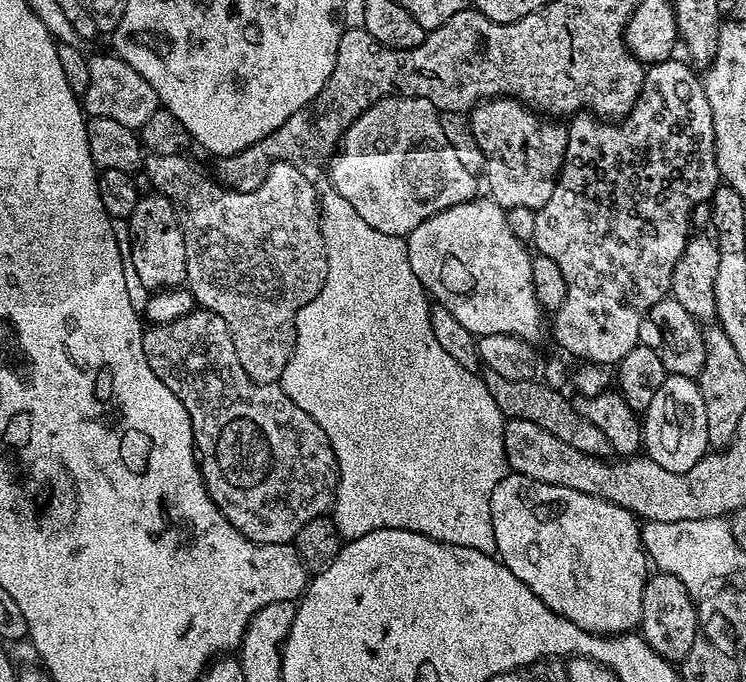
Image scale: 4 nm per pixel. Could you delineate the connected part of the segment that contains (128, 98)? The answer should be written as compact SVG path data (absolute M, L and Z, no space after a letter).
M88 56L90 66L90 82L88 89L82 93L82 107L89 117L101 116L114 118L114 122L122 122L122 126L139 130L141 126L161 108L160 99L154 90L151 80L143 71L140 72L132 64L119 60L116 56Z

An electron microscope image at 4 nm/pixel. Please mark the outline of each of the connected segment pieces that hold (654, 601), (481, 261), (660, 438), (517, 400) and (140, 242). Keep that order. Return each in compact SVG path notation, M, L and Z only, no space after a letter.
M657 571L643 586L640 634L669 663L681 663L690 652L698 628L698 612L692 593L673 575Z
M477 198L450 206L426 218L422 226L414 226L406 239L410 266L418 282L429 297L450 310L450 314L454 314L454 318L458 318L466 330L473 332L477 338L486 334L510 334L536 342L540 336L540 327L543 324L545 327L546 313L534 294L533 253L527 252L526 244L514 236L507 222L507 211L499 204L490 198Z
M670 374L662 382L658 394L654 394L650 406L642 414L642 448L648 457L658 466L666 466L671 472L690 470L709 451L710 445L706 434L706 402L702 402L700 385L691 376Z
M485 371L482 379L484 385L490 390L490 398L494 398L494 402L498 402L505 417L534 422L534 426L542 426L542 430L554 434L554 438L562 438L562 442L566 442L566 446L574 446L574 450L582 450L582 454L605 458L613 455L610 442L606 442L606 434L602 434L602 430L598 430L598 426L594 426L594 422L590 422L590 418L583 416L579 407L575 403L571 404L563 396L565 393L561 389L550 388L547 383L536 378L511 380L502 378L502 374L494 374L490 371Z
M159 194L141 195L140 201L134 206L134 214L128 216L126 227L126 248L130 253L130 272L135 283L137 280L147 290L159 290L178 288L187 281L184 231L172 201Z

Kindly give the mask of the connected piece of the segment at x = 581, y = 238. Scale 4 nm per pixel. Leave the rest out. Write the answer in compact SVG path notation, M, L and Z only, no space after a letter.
M673 58L647 65L642 90L627 116L613 122L611 119L582 111L571 117L570 123L567 125L568 141L564 151L562 170L556 179L554 194L550 194L550 202L546 202L546 206L536 212L531 243L536 246L535 251L539 255L558 262L558 266L562 270L562 278L566 278L566 302L562 302L560 309L551 317L550 328L552 324L553 338L570 355L577 356L577 361L601 366L616 366L619 365L622 358L626 358L626 354L630 354L630 350L634 350L636 345L641 343L640 327L646 324L649 310L671 293L674 266L678 266L678 258L682 258L682 250L686 250L690 239L688 227L692 224L692 211L699 204L707 205L711 201L714 190L719 188L722 183L716 161L716 135L714 134L712 107L706 98L703 79L687 63L685 64L679 58Z

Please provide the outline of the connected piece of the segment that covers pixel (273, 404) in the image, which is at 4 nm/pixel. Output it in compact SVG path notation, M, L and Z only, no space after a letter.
M201 307L172 322L144 329L146 362L174 390L186 414L190 414L200 473L218 510L247 540L255 544L286 544L295 539L306 522L331 513L336 502L336 455L322 426L306 410L294 406L279 383L259 384L242 370L242 362L226 354L228 341L230 330L226 322L216 312Z

